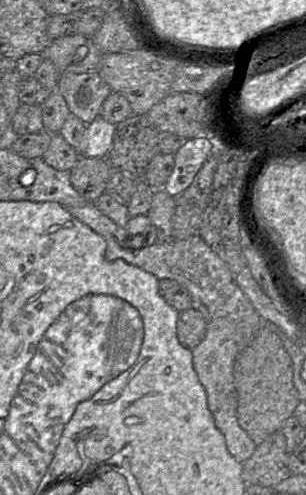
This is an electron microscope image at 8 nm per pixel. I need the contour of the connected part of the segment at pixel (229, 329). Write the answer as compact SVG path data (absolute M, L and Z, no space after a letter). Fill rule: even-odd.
M94 203L67 208L81 222L105 238L108 261L122 259L160 279L171 279L182 285L191 295L192 308L202 313L206 321L204 339L192 349L193 366L207 394L207 404L216 427L225 438L226 447L236 461L244 463L256 449L256 444L241 428L237 419L237 392L234 381L234 363L255 338L263 320L252 303L237 285L234 275L217 251L198 234L185 239L156 242L143 248L129 247L125 228L104 215Z

